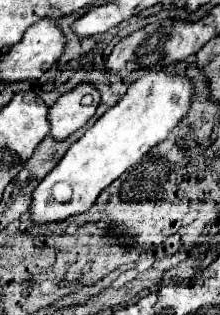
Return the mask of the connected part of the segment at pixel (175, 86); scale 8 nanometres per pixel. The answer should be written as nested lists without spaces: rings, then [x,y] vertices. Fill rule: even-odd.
[[[165,69],[143,73],[129,85],[127,93],[117,105],[103,113],[103,117],[75,141],[59,165],[33,191],[31,215],[35,223],[61,221],[75,213],[93,207],[99,191],[121,177],[135,165],[143,153],[167,139],[167,135],[187,117],[193,101],[195,85],[187,75],[173,75]]]

